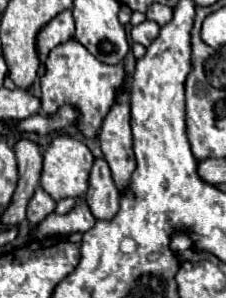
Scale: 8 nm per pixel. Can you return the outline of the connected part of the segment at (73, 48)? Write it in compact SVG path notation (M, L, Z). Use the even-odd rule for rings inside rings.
M69 39L57 47L53 47L45 59L45 73L41 75L41 99L43 111L53 115L61 105L75 105L79 107L81 115L77 119L77 127L83 131L85 137L95 137L103 123L103 115L111 109L115 95L125 79L123 63L107 65L95 59L77 39Z

